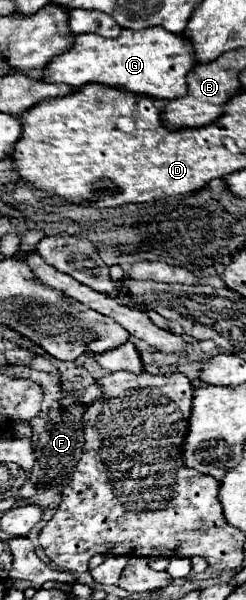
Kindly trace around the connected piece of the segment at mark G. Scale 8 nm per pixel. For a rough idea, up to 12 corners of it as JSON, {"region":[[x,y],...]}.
{"region":[[160,27],[84,33],[44,81],[178,99],[190,43]]}

